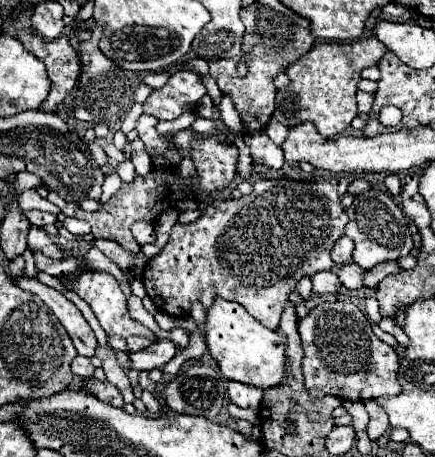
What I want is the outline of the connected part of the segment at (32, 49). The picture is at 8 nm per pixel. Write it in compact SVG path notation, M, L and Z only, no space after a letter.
M27 29L19 31L19 41L25 45L29 53L33 53L39 61L45 63L53 85L47 99L41 103L41 111L55 113L55 109L63 103L67 93L79 81L79 57L67 37L59 37L59 41L43 41L43 37L35 37L35 33Z

